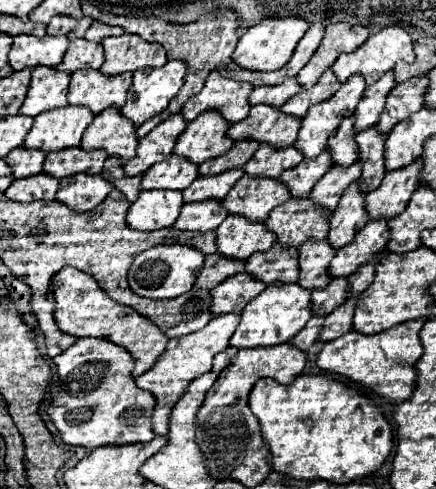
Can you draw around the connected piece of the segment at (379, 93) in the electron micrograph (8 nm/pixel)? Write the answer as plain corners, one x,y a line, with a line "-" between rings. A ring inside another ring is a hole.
388,71
382,79
378,79
376,83
372,83
372,87
368,85
356,111
354,111
354,131
360,133
372,125
376,125
382,109
384,109
384,101
386,95
390,93
390,89
396,85
396,81
392,81
392,71

